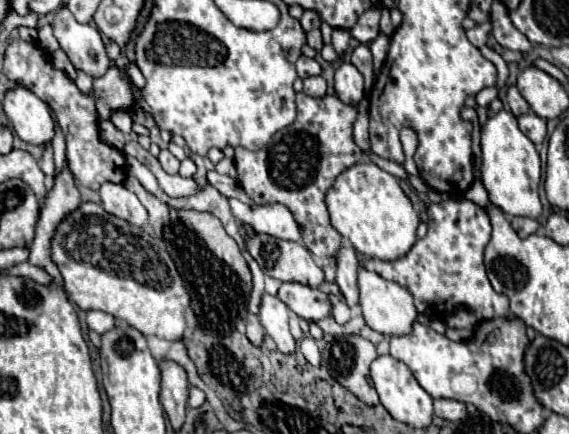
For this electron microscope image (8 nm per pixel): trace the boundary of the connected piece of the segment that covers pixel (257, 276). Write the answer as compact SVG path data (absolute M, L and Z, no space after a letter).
M253 259L249 264L252 273L252 291L251 291L251 311L257 313L259 309L259 299L264 292L264 274L259 264Z

